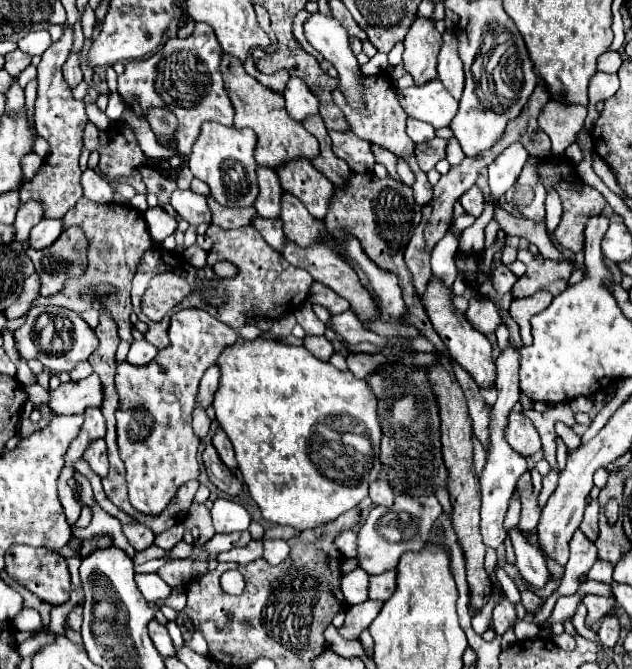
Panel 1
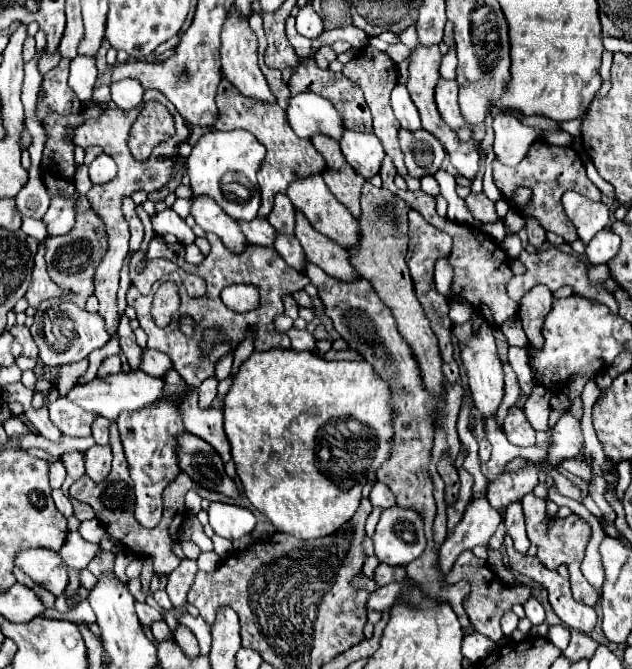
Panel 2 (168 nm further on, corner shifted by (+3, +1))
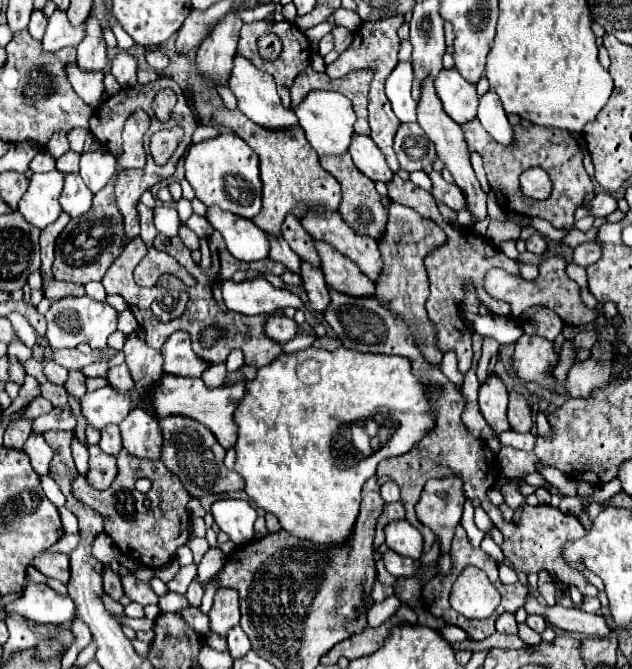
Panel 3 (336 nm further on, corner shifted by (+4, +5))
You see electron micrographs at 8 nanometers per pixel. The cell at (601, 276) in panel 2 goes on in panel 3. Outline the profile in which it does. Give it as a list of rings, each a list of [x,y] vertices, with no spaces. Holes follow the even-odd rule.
[[[572,262],[566,266],[566,274],[570,280],[574,280],[580,288],[588,288],[588,280],[586,280],[586,270],[580,266],[574,266]]]

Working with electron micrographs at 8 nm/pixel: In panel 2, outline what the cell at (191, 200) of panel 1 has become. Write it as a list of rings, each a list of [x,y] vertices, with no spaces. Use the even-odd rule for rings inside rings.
[[[193,196],[191,198],[191,216],[205,232],[217,234],[229,250],[243,252],[243,248],[247,244],[243,232],[239,230],[237,222],[233,218],[223,214],[223,210],[219,210],[219,206],[215,202],[211,202],[211,198]]]

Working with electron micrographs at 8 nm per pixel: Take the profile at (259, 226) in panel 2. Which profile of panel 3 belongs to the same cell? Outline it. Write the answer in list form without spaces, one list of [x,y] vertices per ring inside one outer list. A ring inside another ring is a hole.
[[[268,236],[268,238],[270,238],[270,246],[272,246],[270,258],[282,262],[290,272],[300,274],[300,256],[288,246],[288,242],[284,238],[274,238],[274,236]]]

